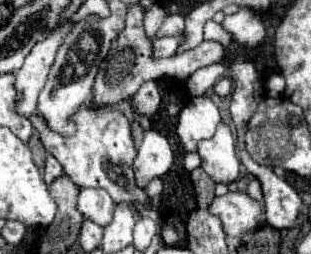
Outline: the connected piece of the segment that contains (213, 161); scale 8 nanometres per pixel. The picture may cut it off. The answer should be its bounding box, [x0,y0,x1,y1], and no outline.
[198,123,240,183]

